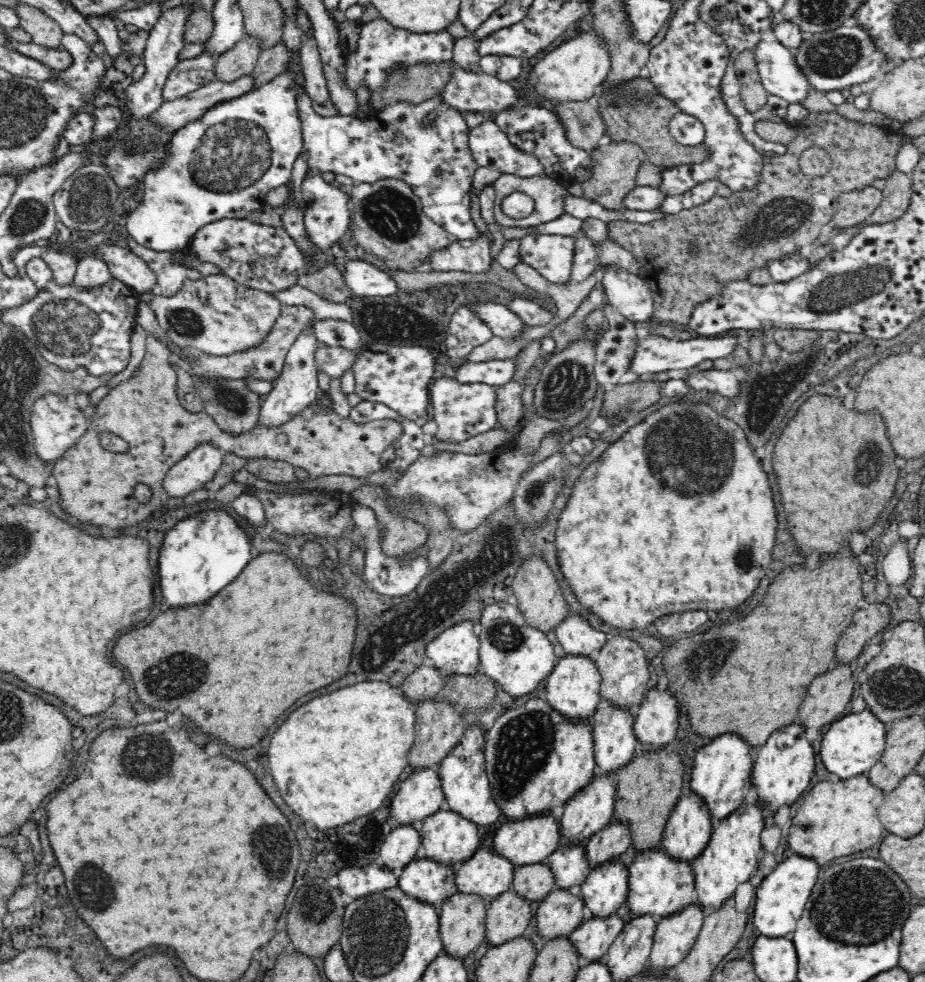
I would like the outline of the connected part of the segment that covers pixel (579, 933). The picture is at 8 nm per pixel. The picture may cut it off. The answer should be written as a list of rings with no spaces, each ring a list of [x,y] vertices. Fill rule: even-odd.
[[[614,912],[608,918],[592,916],[567,937],[571,939],[579,956],[588,962],[598,962],[606,957],[621,930],[624,930],[624,922]]]

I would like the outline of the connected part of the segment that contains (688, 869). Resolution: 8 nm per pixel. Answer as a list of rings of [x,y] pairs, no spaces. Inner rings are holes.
[[[661,847],[636,852],[633,863],[627,869],[629,870],[627,900],[632,916],[649,914],[658,920],[666,918],[674,912],[680,912],[680,910],[688,908],[690,904],[697,902],[691,863],[670,858]]]

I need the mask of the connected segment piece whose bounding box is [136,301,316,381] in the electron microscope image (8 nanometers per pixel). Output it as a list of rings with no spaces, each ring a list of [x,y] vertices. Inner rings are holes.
[[[143,301],[138,304],[138,312],[136,313],[137,324],[140,324],[146,330],[147,334],[153,334],[156,338],[163,340],[171,351],[173,358],[179,358],[187,362],[191,366],[191,372],[197,378],[227,378],[228,380],[230,378],[236,380],[236,378],[244,379],[246,377],[258,377],[258,379],[264,379],[264,381],[276,380],[282,372],[284,360],[293,342],[298,338],[302,330],[304,330],[304,327],[308,325],[312,327],[316,319],[313,310],[310,310],[308,306],[284,305],[280,318],[273,322],[272,330],[270,330],[266,338],[257,347],[226,356],[216,356],[193,350],[190,347],[179,347],[174,344],[174,341],[168,337],[168,333],[158,324],[158,319],[156,319],[154,311]]]

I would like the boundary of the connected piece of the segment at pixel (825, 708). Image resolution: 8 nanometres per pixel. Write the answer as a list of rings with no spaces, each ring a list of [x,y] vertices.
[[[842,663],[838,668],[830,670],[828,674],[818,676],[818,678],[810,684],[808,694],[806,694],[804,702],[802,702],[802,708],[800,708],[801,725],[805,729],[816,728],[816,730],[820,731],[822,726],[826,726],[826,724],[836,721],[841,717],[842,712],[844,712],[846,704],[850,702],[852,692],[857,689],[856,686],[857,682],[852,680],[852,671],[850,671],[848,664]]]

